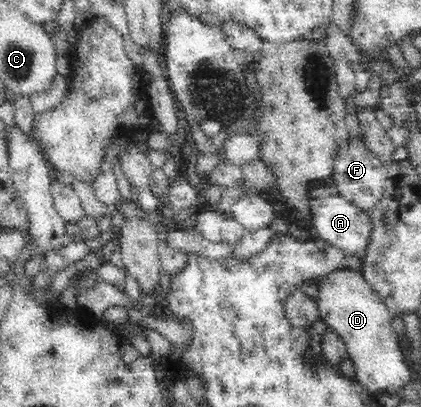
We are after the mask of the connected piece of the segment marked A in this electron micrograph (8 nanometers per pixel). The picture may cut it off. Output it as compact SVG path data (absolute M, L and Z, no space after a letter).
M330 185L328 190L326 188L316 188L313 196L313 201L310 202L310 209L312 209L311 222L320 239L329 242L339 252L348 257L358 257L358 260L364 260L373 236L373 222L369 213L360 212L354 204L347 202L337 192L334 185Z

